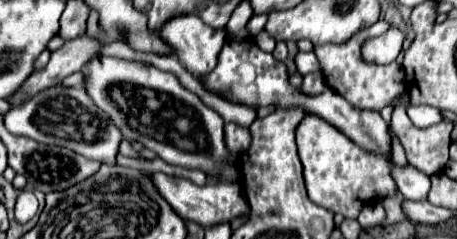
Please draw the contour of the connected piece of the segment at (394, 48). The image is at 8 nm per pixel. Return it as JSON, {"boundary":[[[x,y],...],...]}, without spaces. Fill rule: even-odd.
{"boundary":[[[393,26],[383,36],[371,38],[371,40],[365,42],[365,46],[363,46],[363,58],[367,62],[375,62],[375,64],[389,64],[401,52],[403,40],[405,40],[403,32]]]}

